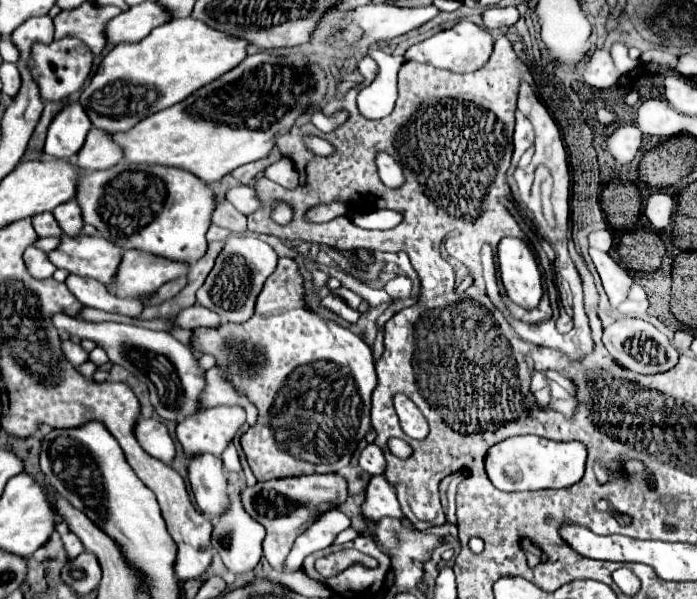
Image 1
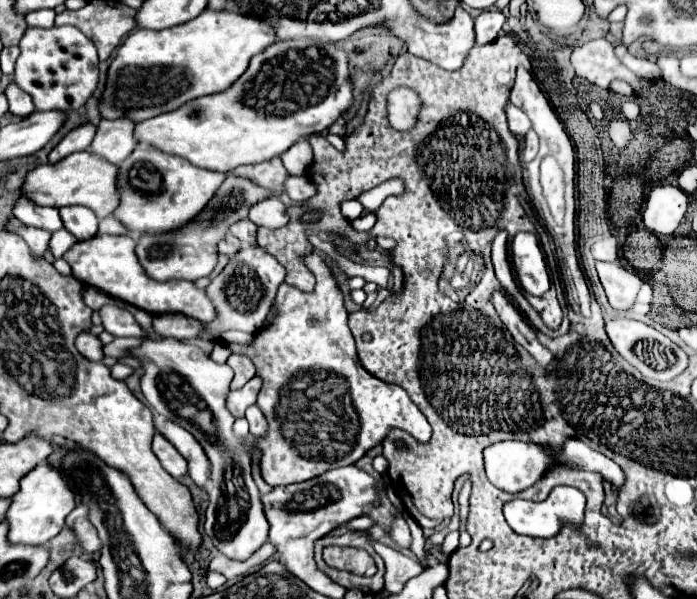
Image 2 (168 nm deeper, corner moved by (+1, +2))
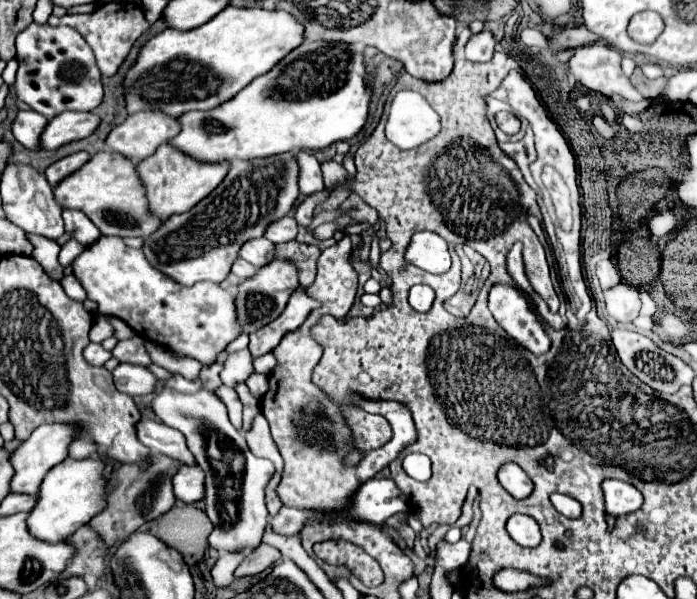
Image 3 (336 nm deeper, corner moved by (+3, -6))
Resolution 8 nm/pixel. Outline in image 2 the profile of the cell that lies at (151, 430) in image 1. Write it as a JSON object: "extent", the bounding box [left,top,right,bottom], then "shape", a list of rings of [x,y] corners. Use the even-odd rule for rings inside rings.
{"extent":[153,431,187,477],"shape":[[[159,431],[153,437],[153,453],[157,455],[157,459],[161,461],[165,471],[169,471],[173,477],[181,477],[187,473],[185,459],[179,455],[179,451]]]}

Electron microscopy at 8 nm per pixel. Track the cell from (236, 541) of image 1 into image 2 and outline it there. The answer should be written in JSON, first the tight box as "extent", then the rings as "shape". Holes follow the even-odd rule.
{"extent":[131,337,269,559],"shape":[[[143,337],[141,345],[131,349],[131,355],[141,361],[141,389],[147,403],[157,413],[195,435],[211,461],[209,507],[203,525],[205,533],[229,559],[249,559],[267,541],[269,523],[261,513],[261,495],[251,479],[251,459],[243,447],[243,441],[233,435],[231,425],[235,419],[225,407],[225,395],[229,393],[233,369],[213,363],[199,347],[171,337]]]}

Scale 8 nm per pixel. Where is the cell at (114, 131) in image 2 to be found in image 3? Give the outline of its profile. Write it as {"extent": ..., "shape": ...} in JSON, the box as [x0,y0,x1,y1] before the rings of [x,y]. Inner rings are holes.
{"extent":[107,111,181,161],"shape":[[[139,111],[129,115],[107,137],[107,147],[115,153],[141,161],[155,153],[161,143],[167,143],[181,131],[179,119],[163,111]]]}

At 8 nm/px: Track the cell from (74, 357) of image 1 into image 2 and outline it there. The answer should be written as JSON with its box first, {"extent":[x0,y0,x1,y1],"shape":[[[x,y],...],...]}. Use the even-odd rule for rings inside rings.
{"extent":[75,333,103,361],"shape":[[[81,333],[77,339],[75,339],[75,347],[77,351],[89,359],[89,361],[101,361],[103,359],[103,351],[101,351],[101,341],[95,337],[95,335],[89,335],[89,333]]]}

